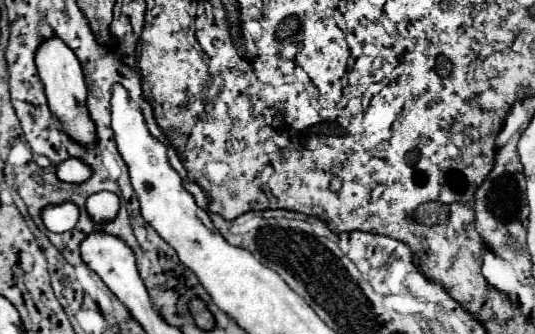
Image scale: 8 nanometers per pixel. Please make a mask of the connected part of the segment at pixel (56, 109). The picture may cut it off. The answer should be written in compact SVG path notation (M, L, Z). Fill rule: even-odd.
M57 36L45 38L35 52L35 66L37 66L39 78L45 86L49 108L61 120L63 130L81 144L93 144L95 142L95 124L91 124L91 118L87 116L87 108L85 108L87 86L85 86L85 80L81 74L81 64L79 64L75 52Z

